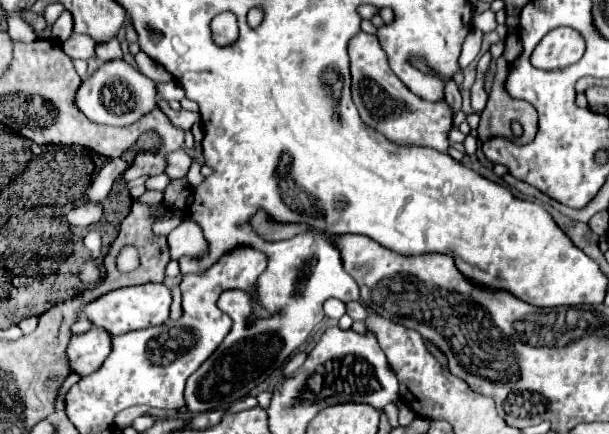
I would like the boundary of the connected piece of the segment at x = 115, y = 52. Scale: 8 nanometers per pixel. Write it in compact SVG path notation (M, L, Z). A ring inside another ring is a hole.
M110 39L110 41L104 41L102 45L96 43L96 57L98 61L108 61L108 59L116 59L116 57L122 57L122 51L120 51L120 43L118 39Z

